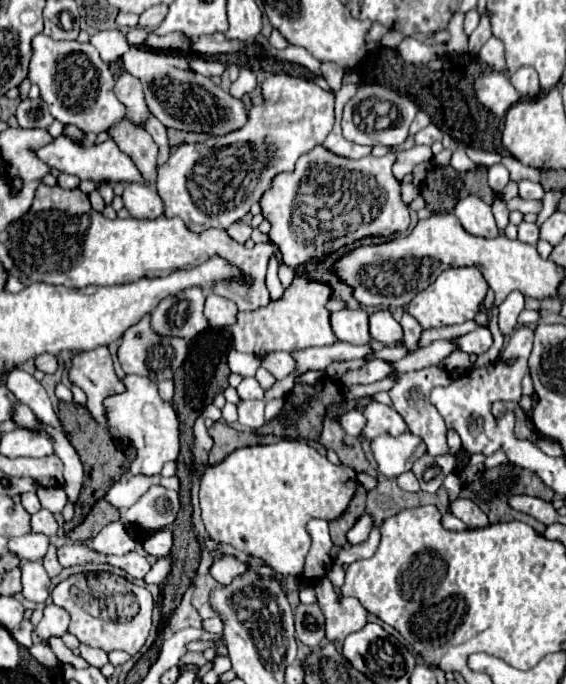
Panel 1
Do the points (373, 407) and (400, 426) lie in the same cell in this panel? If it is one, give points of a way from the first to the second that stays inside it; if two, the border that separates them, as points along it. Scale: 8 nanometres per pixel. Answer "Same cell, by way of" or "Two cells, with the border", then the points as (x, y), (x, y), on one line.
Same cell, by way of (395, 418)

